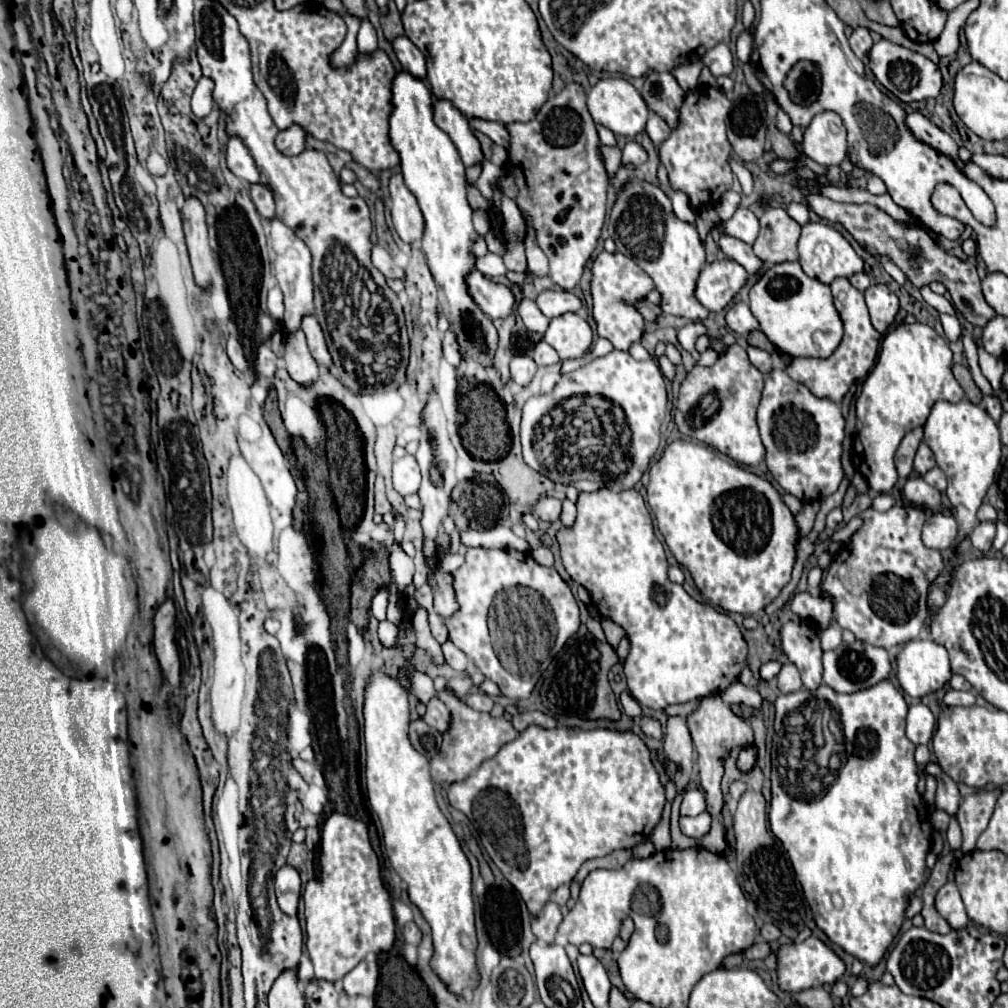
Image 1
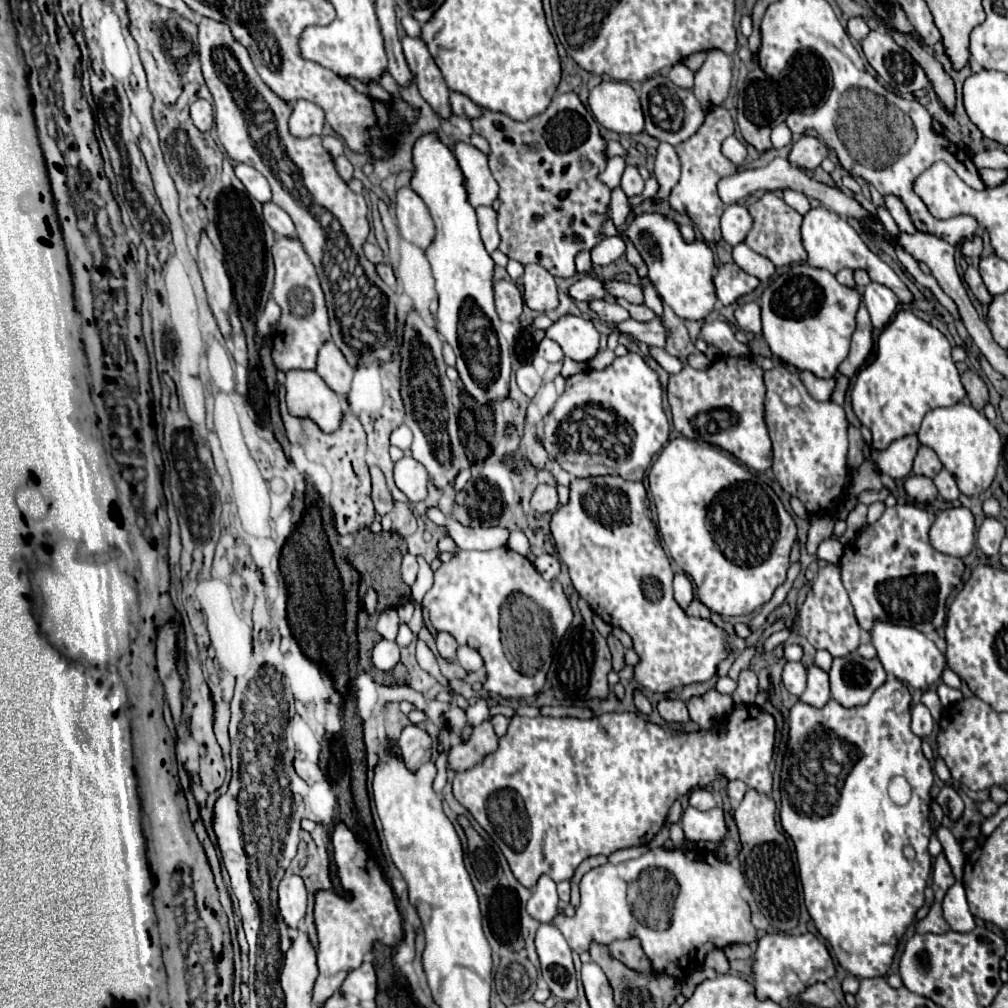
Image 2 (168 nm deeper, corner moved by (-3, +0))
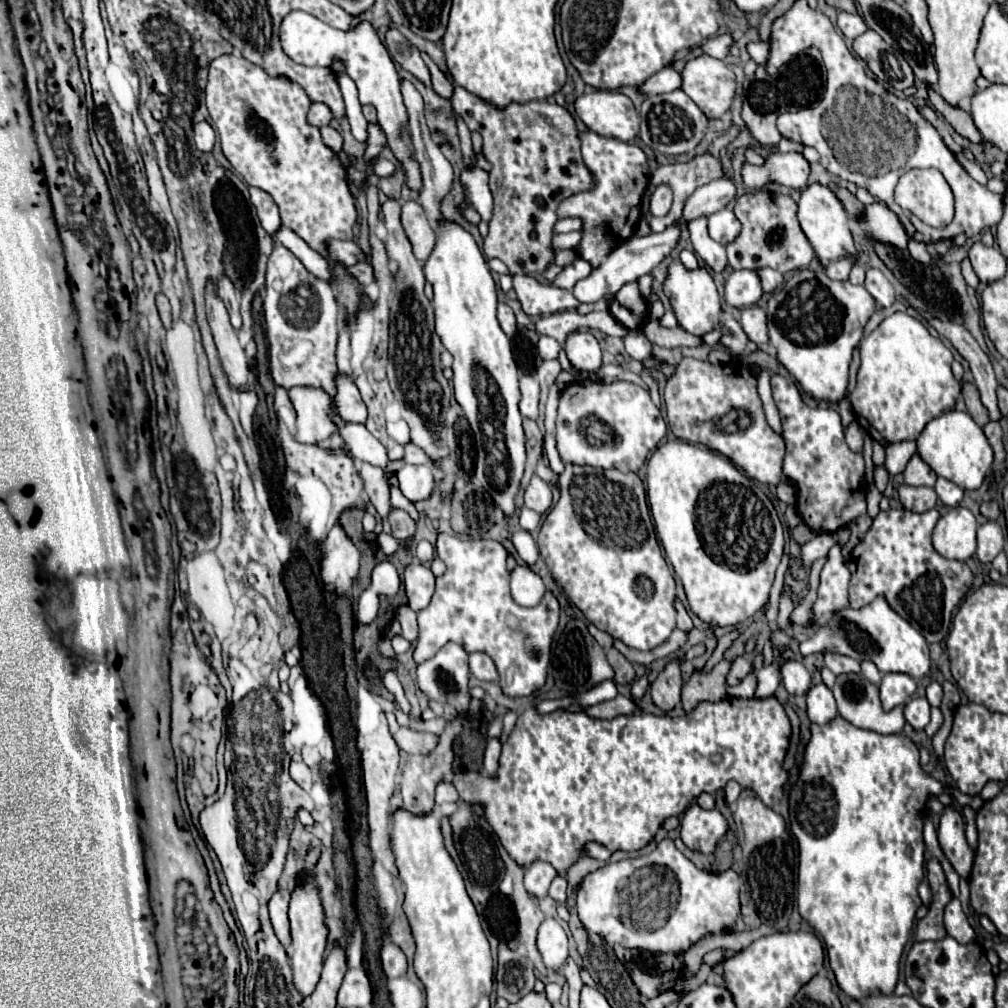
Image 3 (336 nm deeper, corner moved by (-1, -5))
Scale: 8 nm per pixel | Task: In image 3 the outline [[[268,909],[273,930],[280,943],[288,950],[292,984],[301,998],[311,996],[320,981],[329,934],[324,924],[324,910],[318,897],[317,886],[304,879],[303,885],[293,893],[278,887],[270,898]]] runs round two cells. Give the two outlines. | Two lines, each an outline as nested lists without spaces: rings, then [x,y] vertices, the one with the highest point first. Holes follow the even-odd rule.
[[[304,879],[295,892],[291,893],[289,922],[291,924],[291,945],[287,948],[292,971],[292,984],[301,998],[311,996],[320,981],[323,970],[324,949],[327,945],[328,929],[324,924],[324,910],[318,897],[318,889],[311,881]]]
[[[278,887],[271,896],[268,909],[272,927],[280,943],[287,949],[291,945],[291,924],[289,922],[289,904],[291,893]]]

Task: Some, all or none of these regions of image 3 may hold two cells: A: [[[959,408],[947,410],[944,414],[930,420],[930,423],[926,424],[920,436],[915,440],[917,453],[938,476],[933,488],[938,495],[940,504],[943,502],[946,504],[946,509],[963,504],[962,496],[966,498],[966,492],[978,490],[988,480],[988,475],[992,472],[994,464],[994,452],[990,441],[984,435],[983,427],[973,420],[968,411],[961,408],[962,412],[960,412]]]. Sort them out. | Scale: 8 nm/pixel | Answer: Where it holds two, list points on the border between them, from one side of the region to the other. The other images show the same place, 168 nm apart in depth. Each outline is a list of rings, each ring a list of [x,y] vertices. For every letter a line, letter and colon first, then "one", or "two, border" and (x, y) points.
A: two, border (938, 477), (941, 476), (952, 480), (965, 492)

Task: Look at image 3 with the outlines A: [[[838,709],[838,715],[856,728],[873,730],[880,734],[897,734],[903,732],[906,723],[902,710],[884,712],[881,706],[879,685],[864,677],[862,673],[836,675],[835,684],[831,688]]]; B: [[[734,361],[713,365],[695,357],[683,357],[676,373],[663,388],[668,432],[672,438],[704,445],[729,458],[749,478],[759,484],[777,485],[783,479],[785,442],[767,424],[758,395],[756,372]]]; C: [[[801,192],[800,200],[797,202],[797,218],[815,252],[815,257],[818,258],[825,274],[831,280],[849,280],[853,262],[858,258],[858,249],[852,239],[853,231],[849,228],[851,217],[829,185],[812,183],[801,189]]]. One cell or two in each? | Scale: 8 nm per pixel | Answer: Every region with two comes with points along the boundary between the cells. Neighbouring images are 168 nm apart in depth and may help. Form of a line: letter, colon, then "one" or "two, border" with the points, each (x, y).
A: one
B: one
C: two, border (853, 261), (843, 257), (832, 261), (824, 270)

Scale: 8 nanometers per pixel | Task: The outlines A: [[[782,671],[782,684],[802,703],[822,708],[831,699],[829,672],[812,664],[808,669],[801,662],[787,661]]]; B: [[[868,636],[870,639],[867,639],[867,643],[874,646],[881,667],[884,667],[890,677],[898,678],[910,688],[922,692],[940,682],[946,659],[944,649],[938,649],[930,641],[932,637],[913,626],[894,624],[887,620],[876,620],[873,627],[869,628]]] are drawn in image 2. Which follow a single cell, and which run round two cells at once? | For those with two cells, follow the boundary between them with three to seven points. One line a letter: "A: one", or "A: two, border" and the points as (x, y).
A: two, border (807, 669), (805, 688), (799, 695), (799, 698)
B: one

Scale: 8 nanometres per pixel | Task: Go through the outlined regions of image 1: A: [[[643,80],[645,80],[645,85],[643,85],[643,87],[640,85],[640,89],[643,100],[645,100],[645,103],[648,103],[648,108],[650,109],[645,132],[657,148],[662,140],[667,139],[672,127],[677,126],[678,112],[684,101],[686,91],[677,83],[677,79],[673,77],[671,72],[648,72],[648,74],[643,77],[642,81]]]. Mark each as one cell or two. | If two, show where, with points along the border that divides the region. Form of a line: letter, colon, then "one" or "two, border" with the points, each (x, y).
A: two, border (650, 111), (654, 110), (671, 128)

